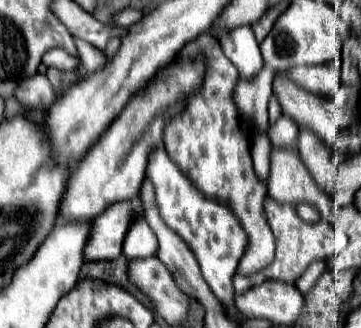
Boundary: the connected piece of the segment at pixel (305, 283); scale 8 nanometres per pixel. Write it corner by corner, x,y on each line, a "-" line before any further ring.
319,260
319,262
313,262
303,274
301,278
297,280
297,288
299,290
309,290
313,288
313,284
319,280
319,276
327,270
327,260

